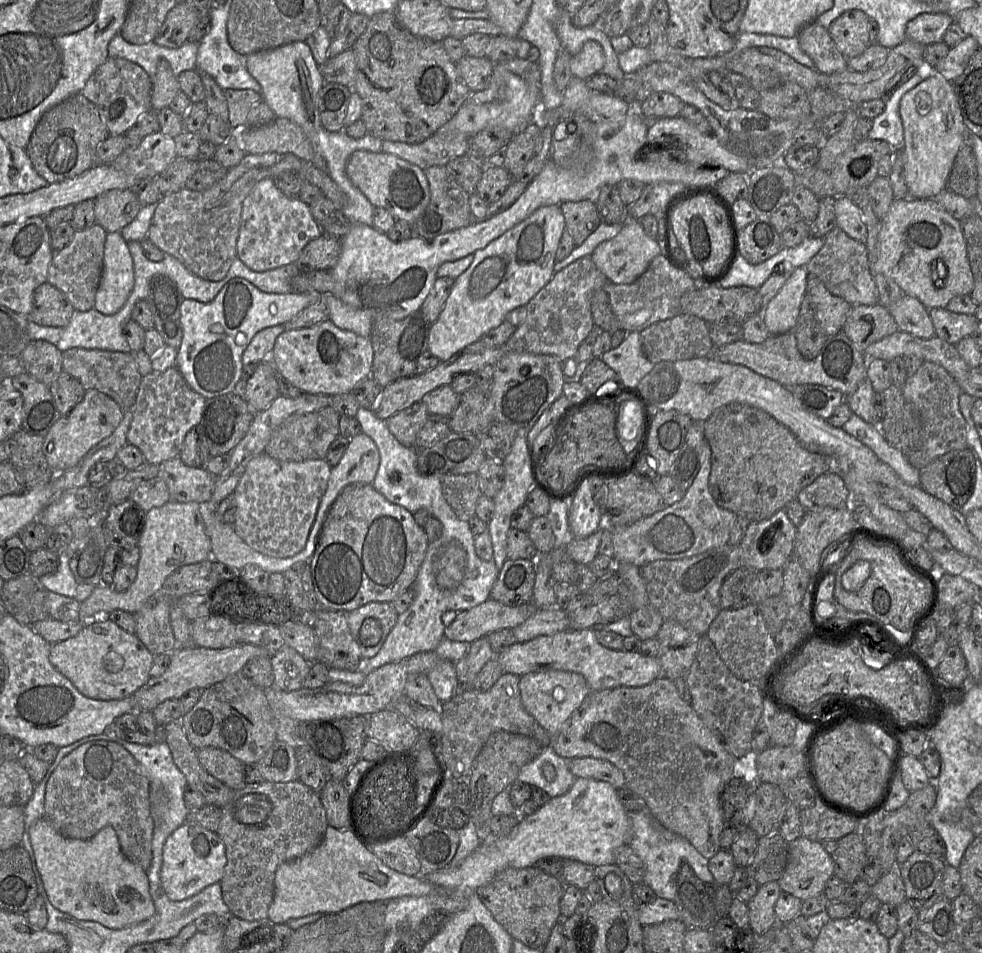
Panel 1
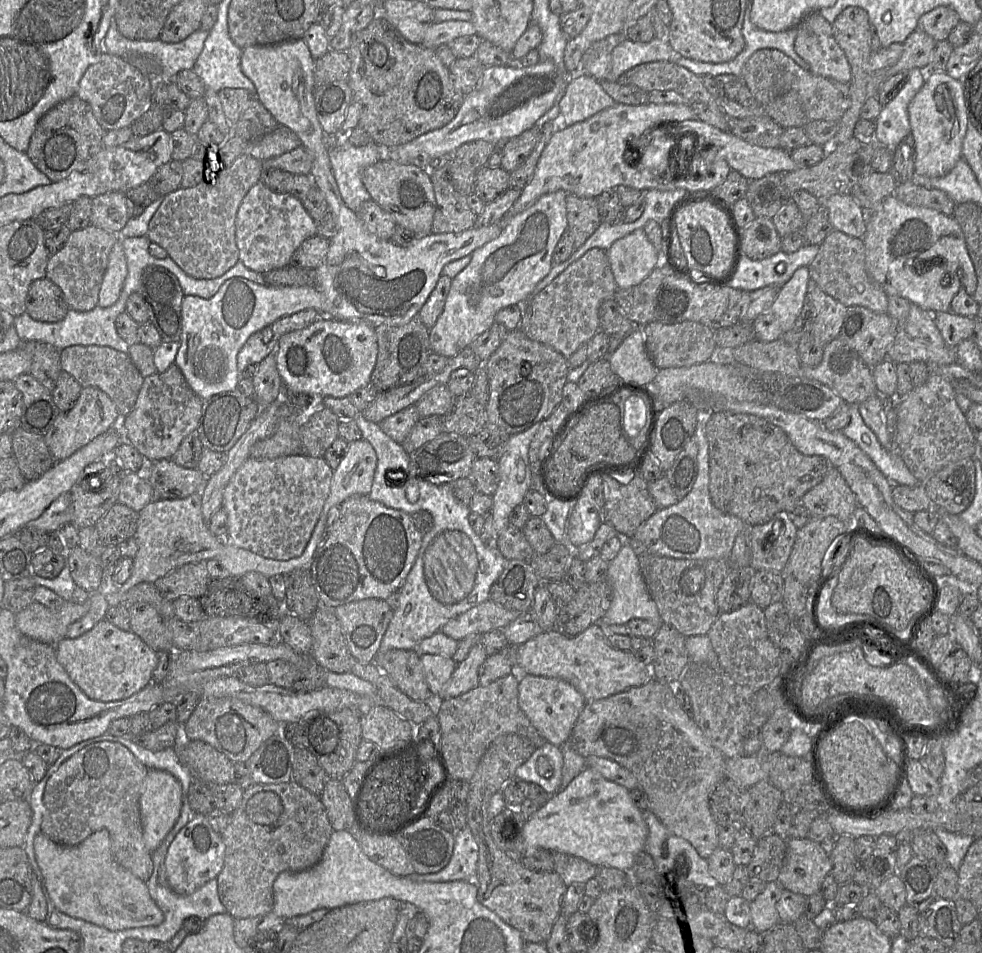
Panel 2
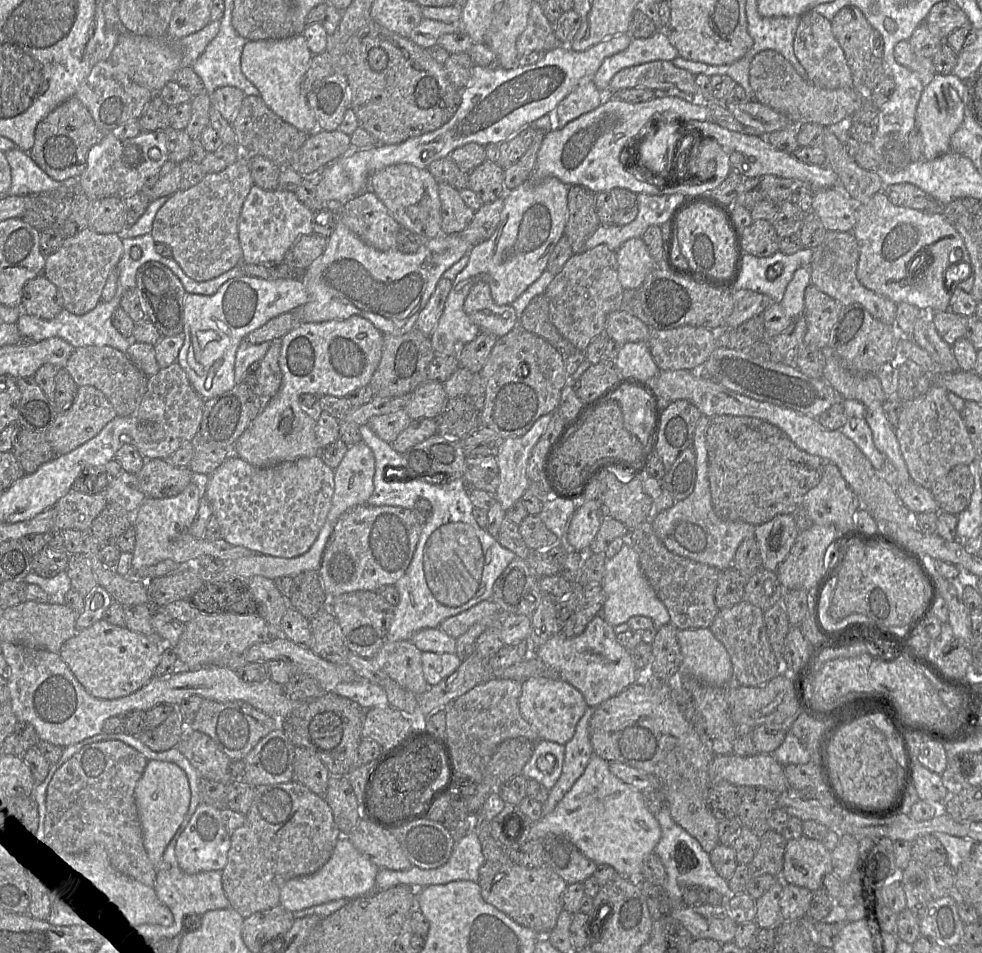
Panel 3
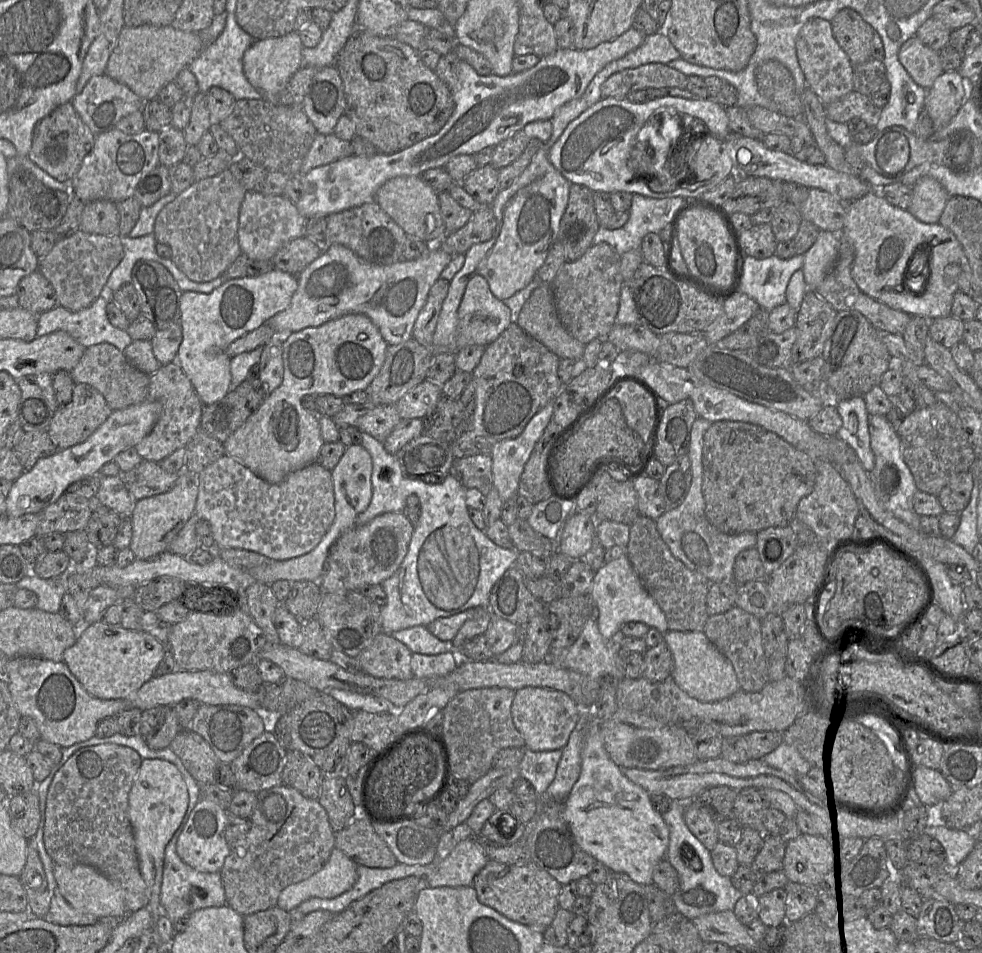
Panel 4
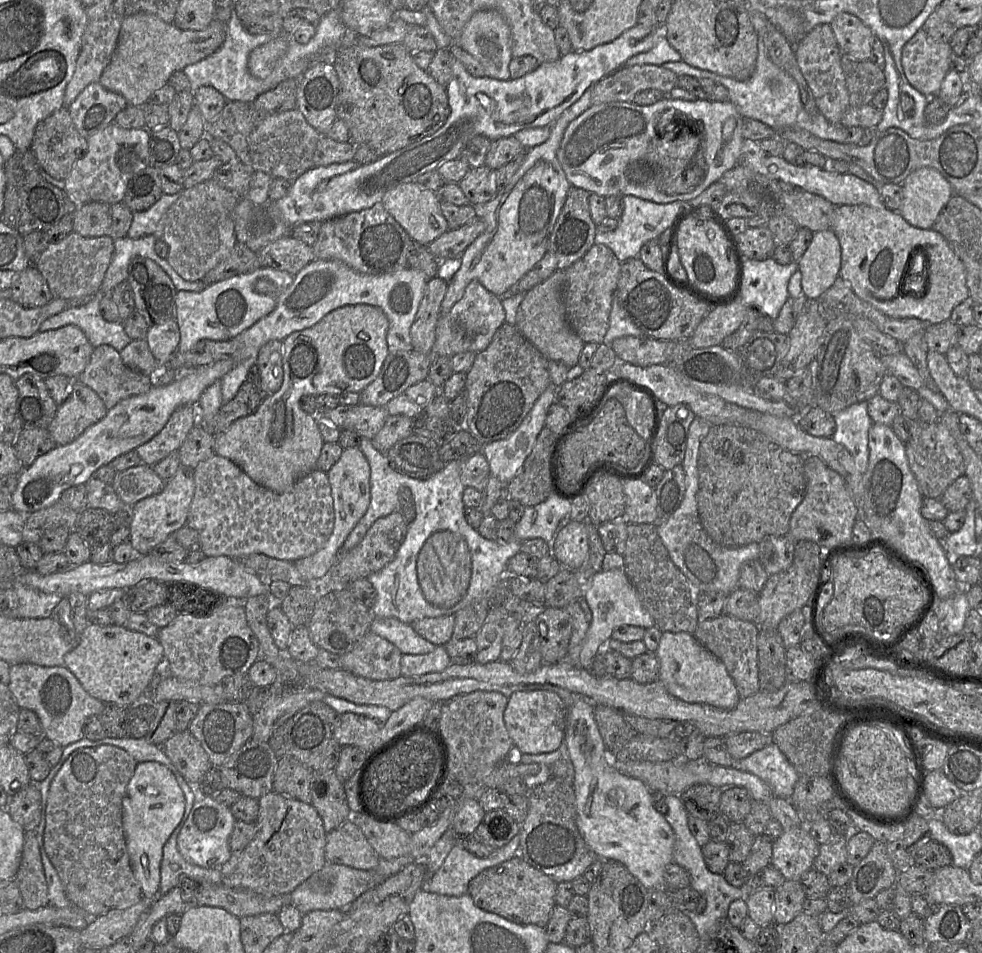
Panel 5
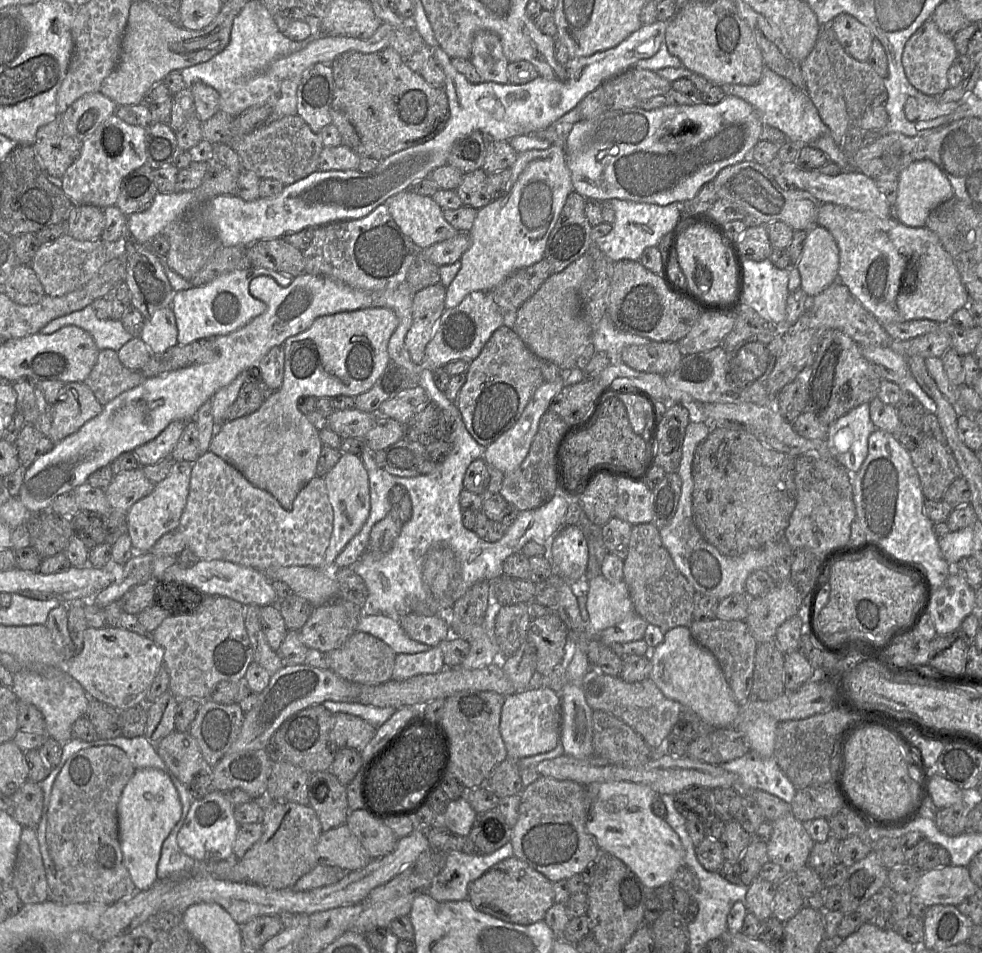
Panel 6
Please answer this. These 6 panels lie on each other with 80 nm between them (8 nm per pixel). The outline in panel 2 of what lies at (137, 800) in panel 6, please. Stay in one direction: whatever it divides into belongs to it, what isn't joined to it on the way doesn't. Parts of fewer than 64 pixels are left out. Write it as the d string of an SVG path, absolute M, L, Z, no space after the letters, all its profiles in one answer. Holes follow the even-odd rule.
M149 769L140 796L146 847L154 852L177 822L182 808L180 782L169 772Z

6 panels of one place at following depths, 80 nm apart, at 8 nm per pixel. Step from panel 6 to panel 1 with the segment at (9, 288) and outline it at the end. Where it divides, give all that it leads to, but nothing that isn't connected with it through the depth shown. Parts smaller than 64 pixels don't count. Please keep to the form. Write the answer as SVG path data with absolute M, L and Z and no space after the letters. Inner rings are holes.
M47 281L35 289L32 311L28 317L41 326L65 327L74 311L66 295Z

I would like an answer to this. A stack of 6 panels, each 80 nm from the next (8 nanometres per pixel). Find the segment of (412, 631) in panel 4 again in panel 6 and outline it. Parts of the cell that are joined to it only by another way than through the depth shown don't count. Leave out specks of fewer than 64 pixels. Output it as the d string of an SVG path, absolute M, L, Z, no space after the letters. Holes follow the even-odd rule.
M382 613L361 615L356 632L365 632L385 642L396 654L416 654L428 651L426 644L412 640L402 629L399 617Z

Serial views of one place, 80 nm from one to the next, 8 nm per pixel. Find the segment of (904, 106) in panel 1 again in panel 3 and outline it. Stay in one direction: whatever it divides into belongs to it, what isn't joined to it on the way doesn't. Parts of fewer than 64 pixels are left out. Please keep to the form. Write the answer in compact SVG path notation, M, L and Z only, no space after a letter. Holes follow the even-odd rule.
M936 73L931 82L924 87L915 113L916 128L922 136L923 159L933 160L951 151L951 137L964 118L964 91L964 81L954 74Z

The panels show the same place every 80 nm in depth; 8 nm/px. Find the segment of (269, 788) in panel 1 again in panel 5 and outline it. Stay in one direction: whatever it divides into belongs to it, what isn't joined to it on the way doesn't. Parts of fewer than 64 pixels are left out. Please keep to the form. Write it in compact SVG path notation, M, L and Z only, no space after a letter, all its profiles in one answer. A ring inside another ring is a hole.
M270 791L260 797L258 799L258 804L259 813L256 820L257 833L253 840L244 849L235 852L231 851L231 857L219 869L221 872L221 883L228 888L251 890L264 896L278 896L283 894L290 894L297 886L305 882L309 877L311 877L314 873L318 872L325 865L325 845L327 832L324 829L321 817L319 816L316 809L312 806L312 804L301 802L294 798L279 794L275 791Z

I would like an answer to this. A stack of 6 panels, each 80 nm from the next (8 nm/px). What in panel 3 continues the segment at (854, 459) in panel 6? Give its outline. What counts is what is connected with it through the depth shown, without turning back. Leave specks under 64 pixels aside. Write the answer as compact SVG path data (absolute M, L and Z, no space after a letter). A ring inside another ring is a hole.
M851 399L842 400L842 404L846 422L841 432L855 443L876 471L884 472L886 459L874 445L872 431L865 419L866 407L861 402Z

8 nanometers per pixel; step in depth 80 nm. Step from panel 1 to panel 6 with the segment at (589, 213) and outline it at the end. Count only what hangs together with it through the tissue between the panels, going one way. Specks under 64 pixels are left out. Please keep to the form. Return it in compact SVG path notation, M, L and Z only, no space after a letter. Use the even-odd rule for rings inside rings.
M574 190L567 196L545 248L544 259L550 265L551 274L564 270L594 248L585 202L586 199Z

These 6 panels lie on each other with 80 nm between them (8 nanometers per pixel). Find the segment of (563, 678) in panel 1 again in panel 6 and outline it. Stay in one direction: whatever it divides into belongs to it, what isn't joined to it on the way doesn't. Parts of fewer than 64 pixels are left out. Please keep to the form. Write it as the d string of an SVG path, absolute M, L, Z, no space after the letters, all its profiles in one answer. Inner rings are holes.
M529 687L505 696L501 710L500 733L510 760L553 750L561 742L561 726L561 697L554 690L547 687Z

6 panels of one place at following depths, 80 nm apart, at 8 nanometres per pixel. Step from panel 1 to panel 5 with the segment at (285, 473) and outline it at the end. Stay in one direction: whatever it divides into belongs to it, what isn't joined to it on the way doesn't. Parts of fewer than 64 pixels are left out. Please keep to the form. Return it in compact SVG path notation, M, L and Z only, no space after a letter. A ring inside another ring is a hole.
M214 454L208 459L200 462L194 468L194 482L195 491L188 513L187 526L189 526L192 529L195 529L199 533L200 549L203 551L206 557L228 556L230 558L238 559L242 556L250 554L264 554L268 557L276 558L278 560L294 562L298 559L309 557L315 554L317 551L319 551L326 544L333 531L334 505L331 487L327 473L321 471L318 468L312 470L311 472L301 477L287 492L277 494L255 483L237 464L235 464L231 460Z

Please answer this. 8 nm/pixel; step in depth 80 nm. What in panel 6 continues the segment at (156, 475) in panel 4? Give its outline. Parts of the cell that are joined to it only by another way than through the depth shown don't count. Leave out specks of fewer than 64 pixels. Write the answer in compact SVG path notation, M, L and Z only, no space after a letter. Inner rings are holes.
M142 468L114 475L104 490L113 511L127 513L133 504L153 491L155 484L145 476Z

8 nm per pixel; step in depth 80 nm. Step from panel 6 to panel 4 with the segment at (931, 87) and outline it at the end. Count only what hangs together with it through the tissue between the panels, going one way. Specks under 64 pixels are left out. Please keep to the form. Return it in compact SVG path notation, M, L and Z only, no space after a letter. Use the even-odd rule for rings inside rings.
M916 35L903 43L898 59L910 77L927 90L944 72L939 52L923 44Z

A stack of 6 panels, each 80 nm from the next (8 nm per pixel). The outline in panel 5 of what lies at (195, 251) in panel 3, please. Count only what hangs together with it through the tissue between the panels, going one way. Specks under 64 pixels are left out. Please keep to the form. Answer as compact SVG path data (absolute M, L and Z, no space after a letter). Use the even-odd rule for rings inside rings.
M208 179L183 189L177 201L163 215L153 235L169 246L166 259L183 279L202 280L229 256L237 243L233 211L238 201L231 191Z

